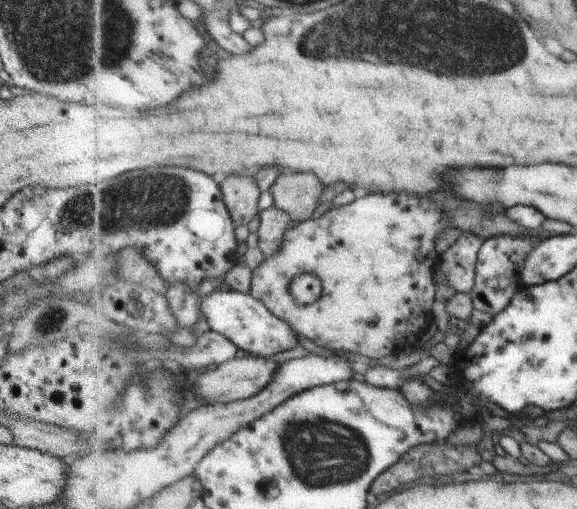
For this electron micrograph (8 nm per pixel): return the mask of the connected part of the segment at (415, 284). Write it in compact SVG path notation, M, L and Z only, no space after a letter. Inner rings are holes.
M398 192L396 194L370 194L370 196L367 193L360 196L359 193L358 198L348 206L331 208L326 214L318 218L312 217L311 219L300 221L295 227L286 229L280 250L276 254L264 258L252 270L253 279L250 293L254 298L260 299L278 318L287 320L304 340L318 344L318 346L322 346L322 348L326 348L331 352L339 352L339 354L344 352L344 354L350 354L350 356L360 354L366 356L366 358L372 358L372 360L374 358L380 360L380 358L386 358L388 354L394 355L408 346L416 347L419 337L423 333L426 334L426 329L432 323L432 306L434 306L434 298L436 298L436 283L433 278L442 257L442 253L438 253L438 250L436 250L436 242L448 228L450 228L450 218L444 216L444 210L442 210L442 206L438 202L432 202L428 198L420 198L420 196L414 196L414 194L408 194L408 192L400 192L400 194ZM312 272L316 272L322 278L324 296L322 296L320 302L316 302L313 305L298 304L290 294L290 282L299 274Z

